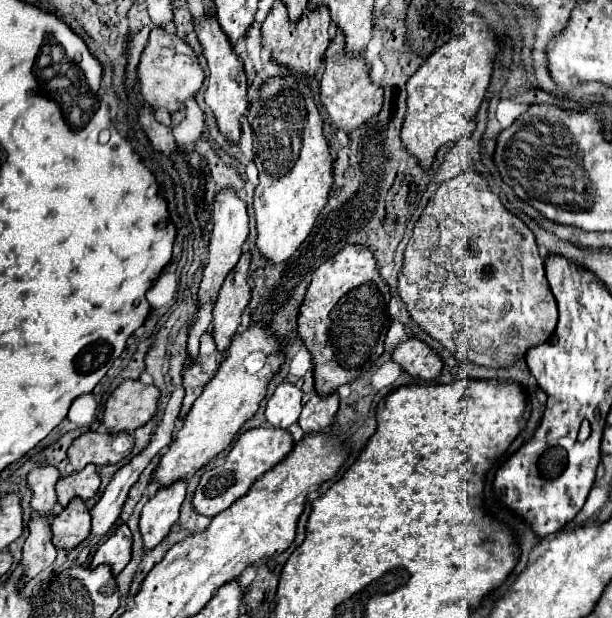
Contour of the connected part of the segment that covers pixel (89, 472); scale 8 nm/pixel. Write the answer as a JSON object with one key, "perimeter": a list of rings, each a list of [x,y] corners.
{"perimeter":[[[88,464],[84,470],[72,472],[56,482],[58,504],[66,506],[74,496],[88,500],[98,492],[98,486],[100,486],[100,476],[96,472],[96,466]]]}

